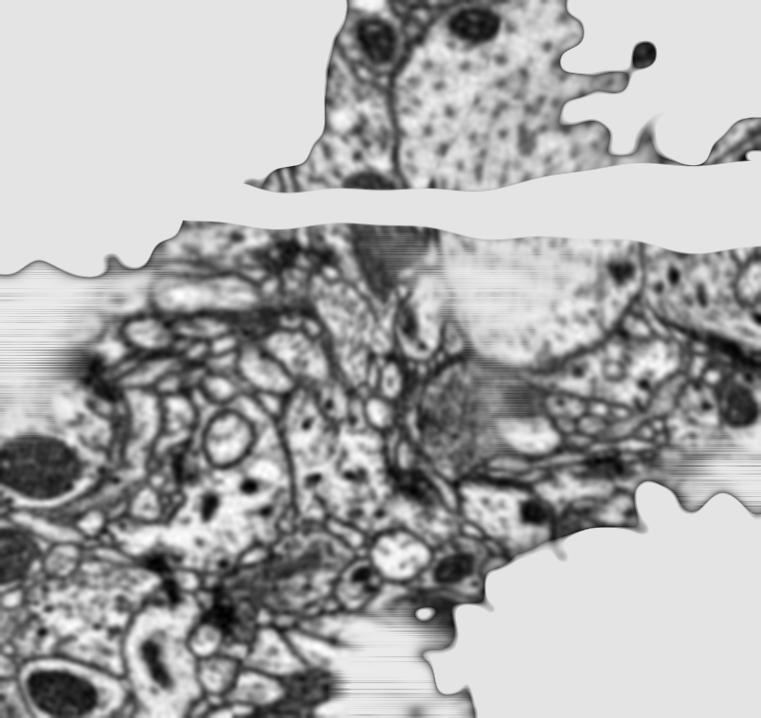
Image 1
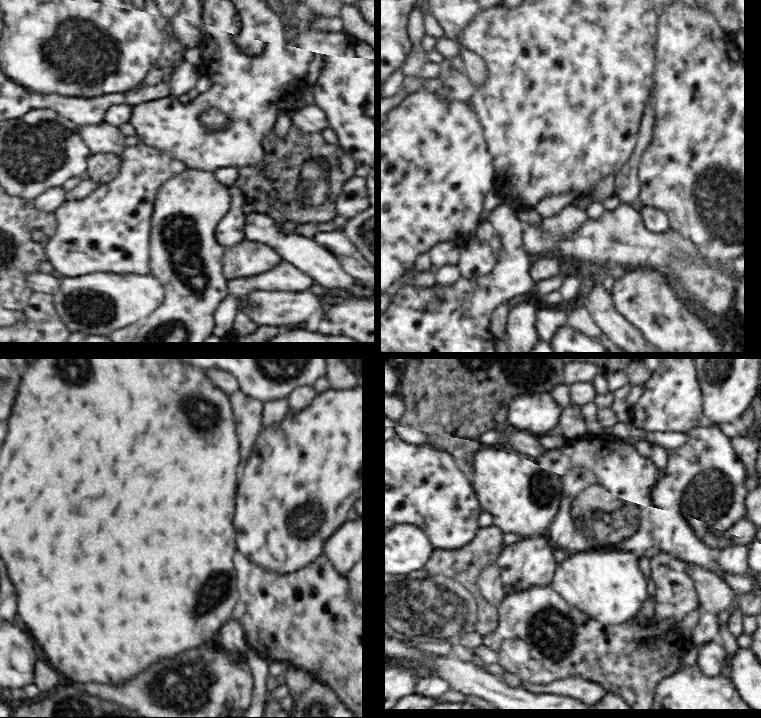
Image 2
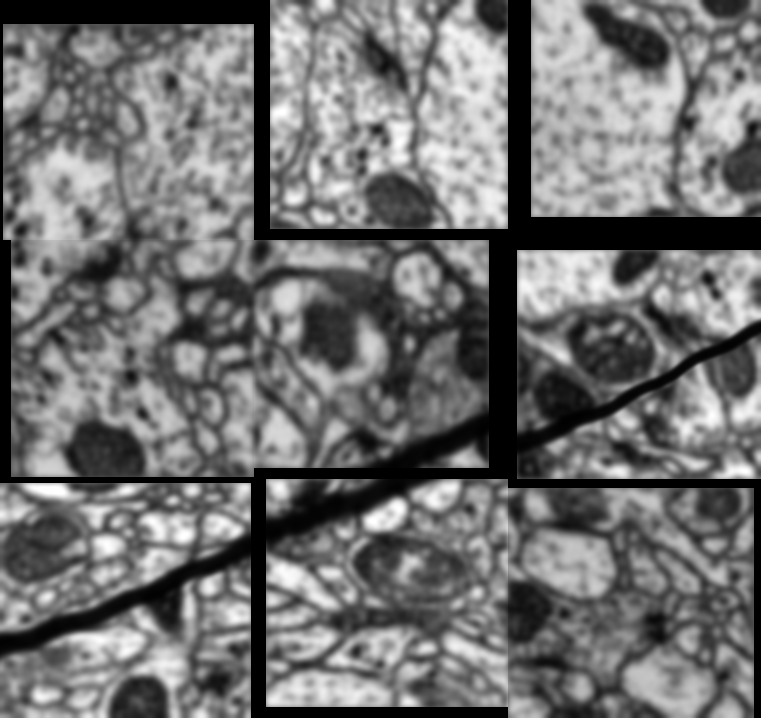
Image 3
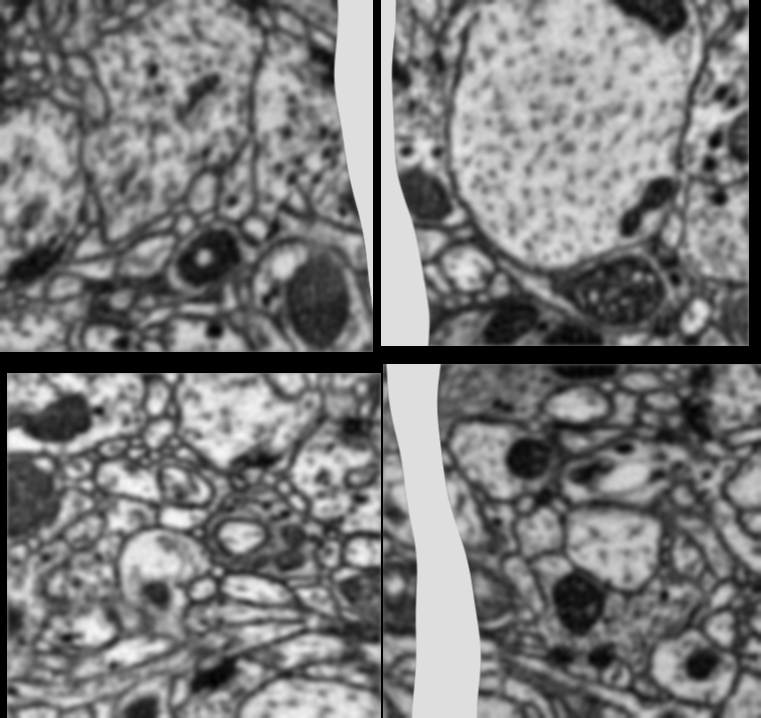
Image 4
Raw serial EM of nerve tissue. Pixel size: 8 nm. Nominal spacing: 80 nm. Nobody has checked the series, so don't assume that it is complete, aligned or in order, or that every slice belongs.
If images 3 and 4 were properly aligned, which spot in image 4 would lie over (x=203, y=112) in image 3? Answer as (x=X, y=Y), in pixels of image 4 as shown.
(x=160, y=82)

